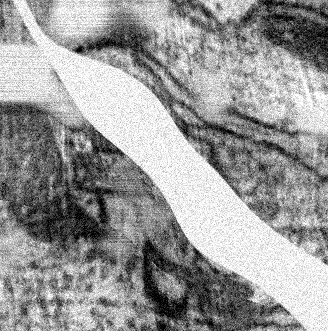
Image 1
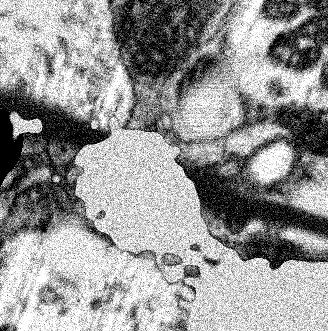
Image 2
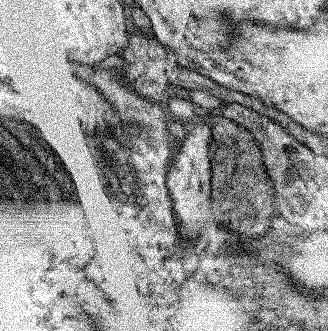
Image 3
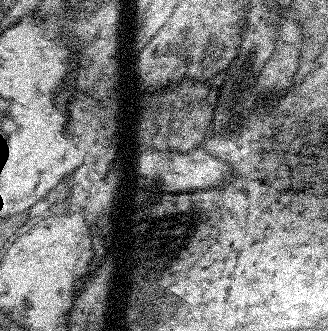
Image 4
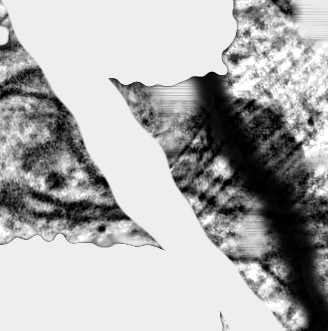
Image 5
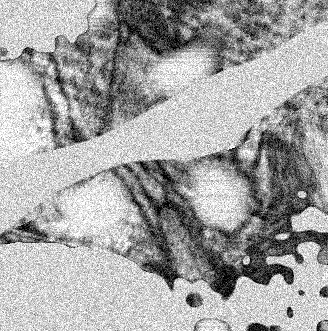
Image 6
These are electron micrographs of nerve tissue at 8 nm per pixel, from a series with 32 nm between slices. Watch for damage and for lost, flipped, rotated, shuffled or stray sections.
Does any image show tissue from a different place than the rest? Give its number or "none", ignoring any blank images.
2

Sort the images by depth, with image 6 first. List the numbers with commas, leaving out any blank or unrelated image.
6, 1, 4, 3, 5

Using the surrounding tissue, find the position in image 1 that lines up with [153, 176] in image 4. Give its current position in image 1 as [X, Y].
[115, 185]

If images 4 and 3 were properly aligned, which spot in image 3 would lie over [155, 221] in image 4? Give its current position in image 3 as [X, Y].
[132, 172]

